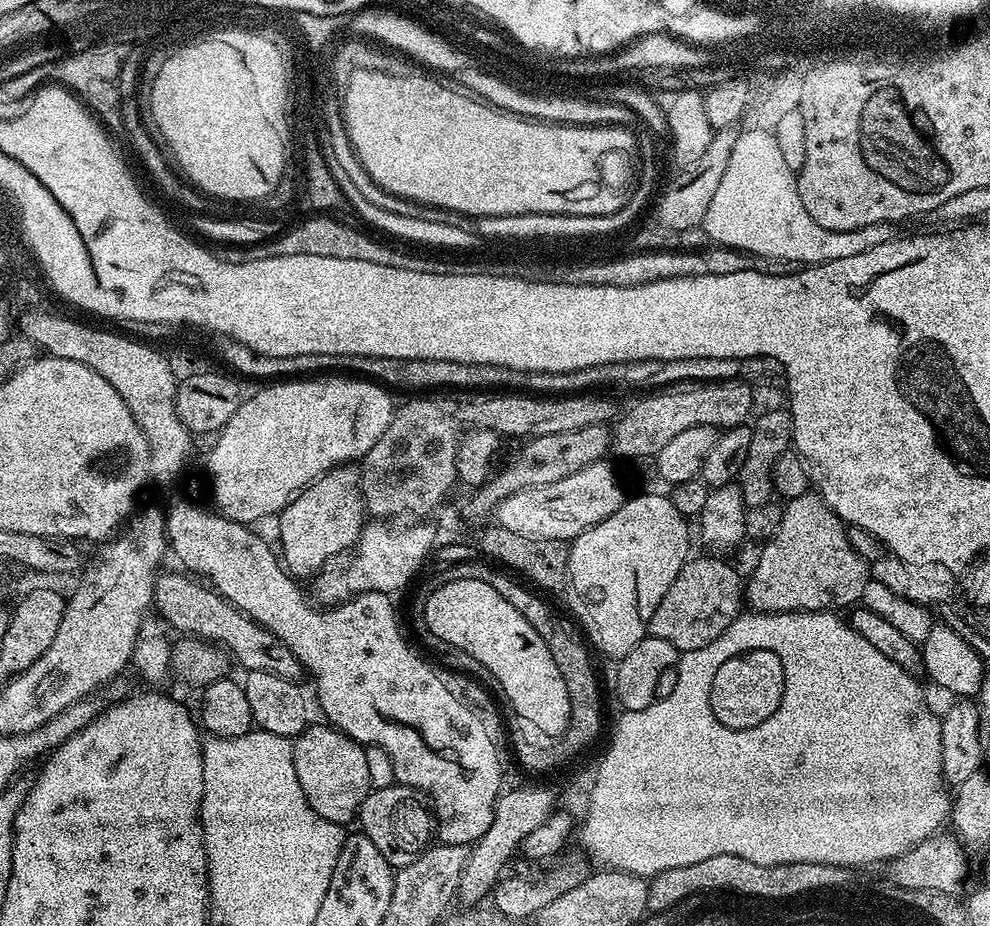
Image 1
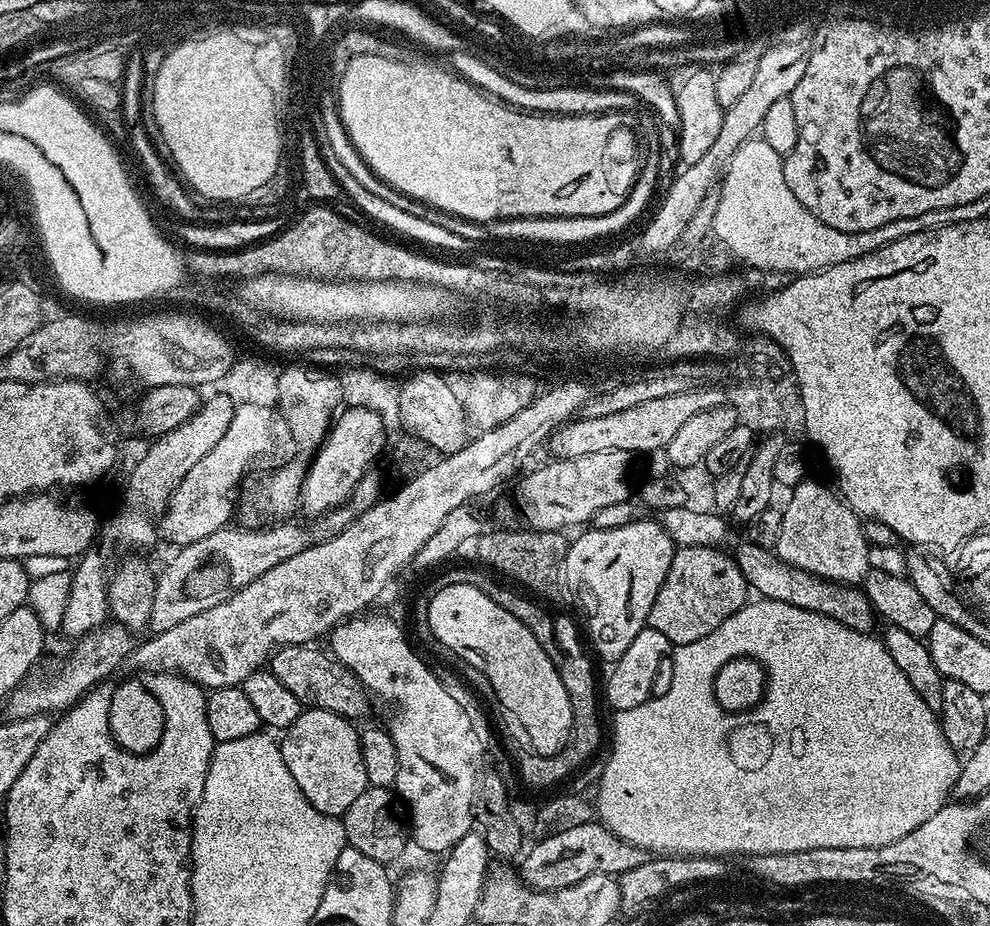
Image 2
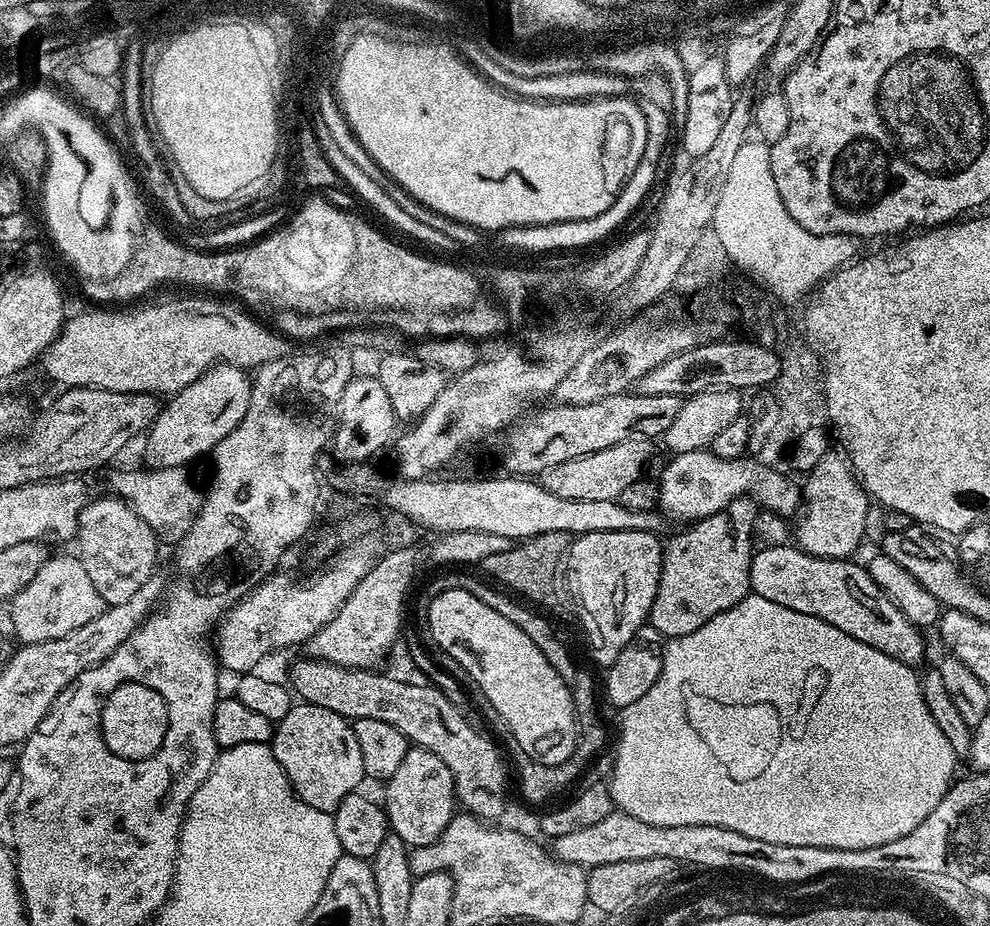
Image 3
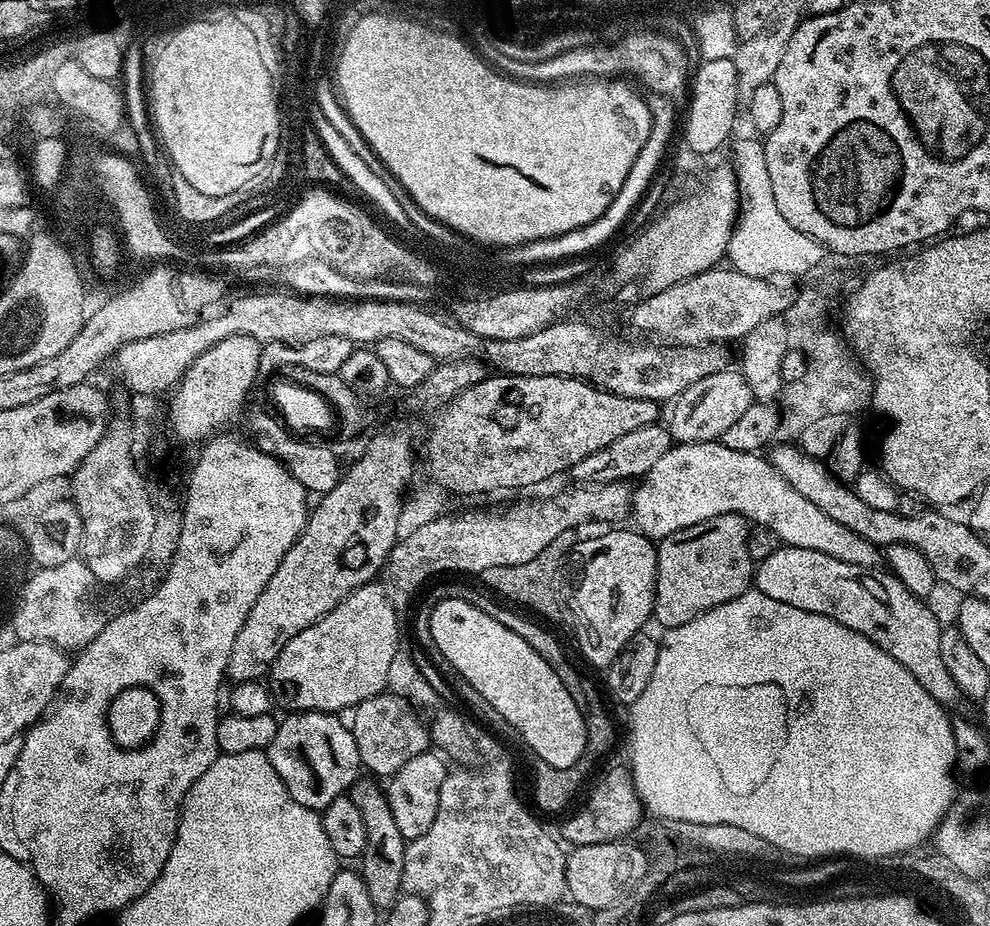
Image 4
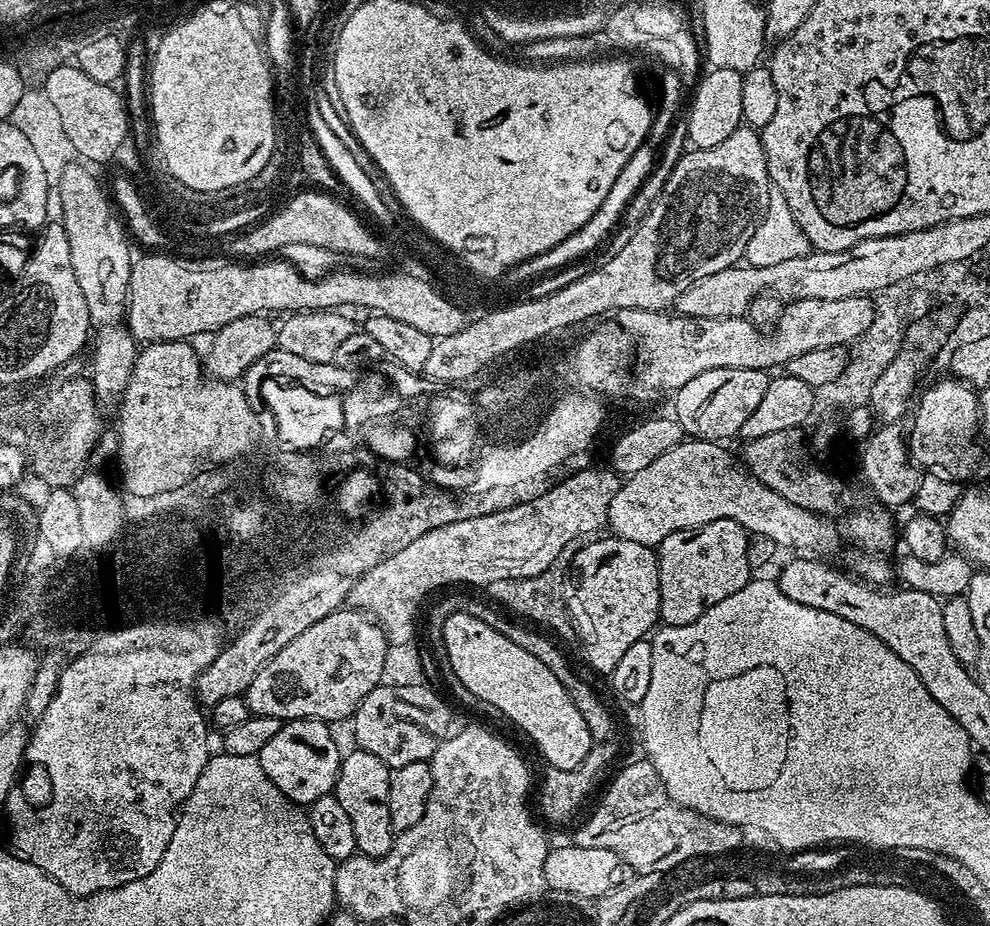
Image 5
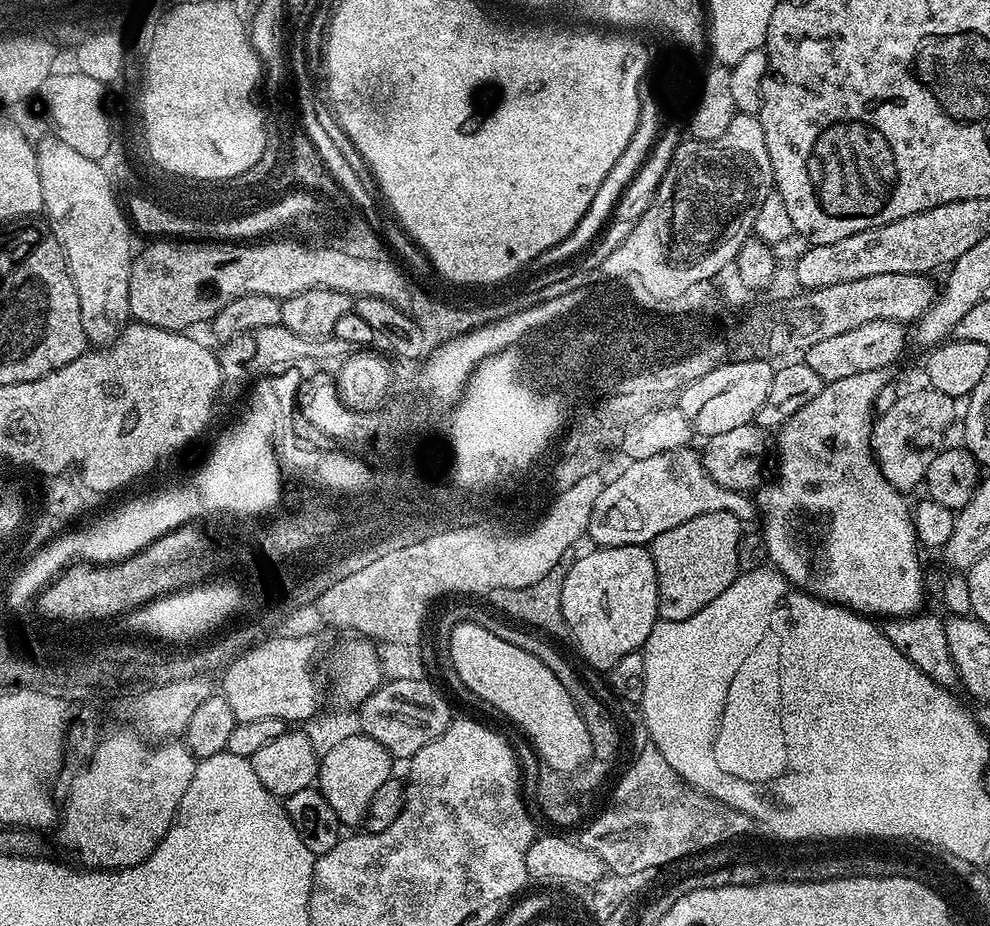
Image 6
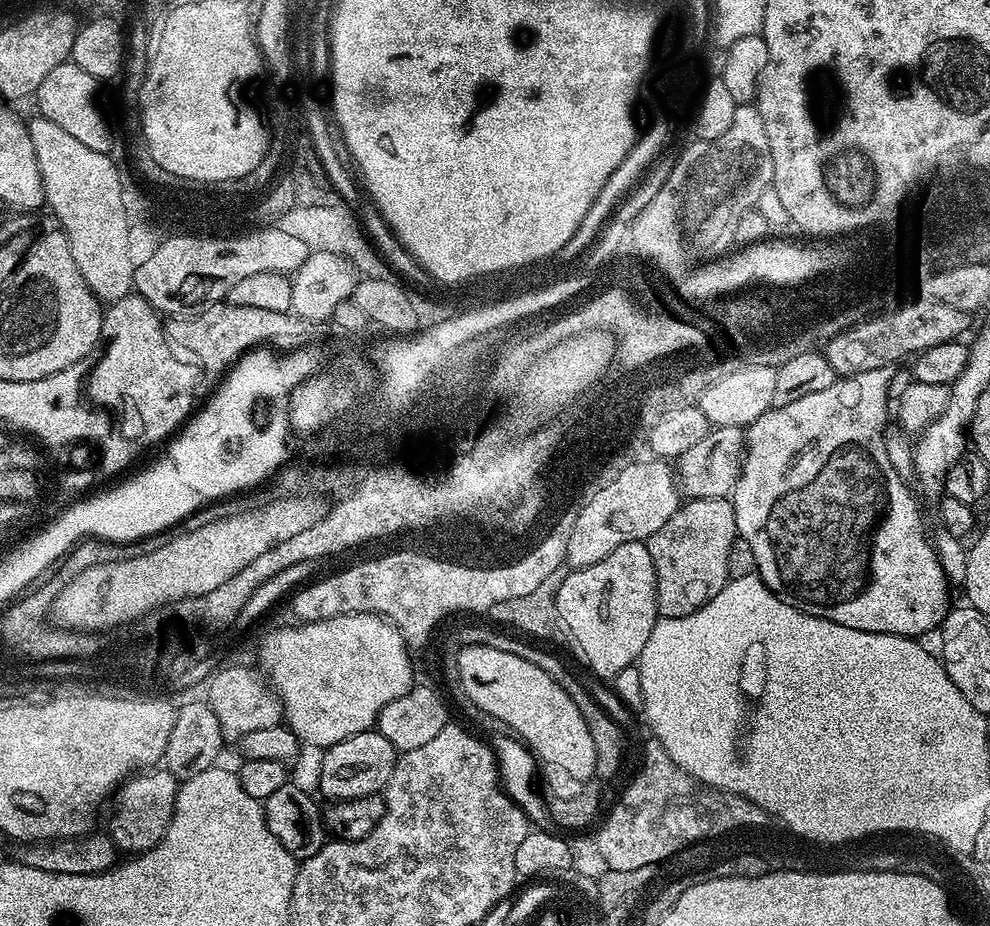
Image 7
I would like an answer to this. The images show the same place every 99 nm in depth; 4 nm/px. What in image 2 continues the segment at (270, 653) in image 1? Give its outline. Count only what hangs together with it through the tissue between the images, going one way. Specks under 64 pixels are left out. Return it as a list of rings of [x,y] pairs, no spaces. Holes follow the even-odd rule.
[[[287,644],[277,648],[270,656],[270,670],[294,698],[304,708],[321,708],[330,710],[334,714],[346,717],[353,722],[359,721],[359,716],[368,712],[368,700],[370,693],[341,660],[324,652],[320,646],[309,646],[306,644]]]

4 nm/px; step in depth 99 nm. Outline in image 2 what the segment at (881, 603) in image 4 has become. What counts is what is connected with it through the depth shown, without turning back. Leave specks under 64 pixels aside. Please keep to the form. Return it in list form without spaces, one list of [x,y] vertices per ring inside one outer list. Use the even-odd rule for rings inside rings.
[[[743,542],[734,549],[736,565],[742,570],[742,578],[746,578],[749,589],[765,600],[774,602],[790,602],[794,606],[802,606],[802,610],[814,610],[814,614],[826,614],[842,626],[850,626],[859,632],[872,632],[878,617],[863,587],[850,584],[836,584],[832,580],[823,580],[806,570],[798,570],[777,558],[775,551],[763,548],[751,542]]]

